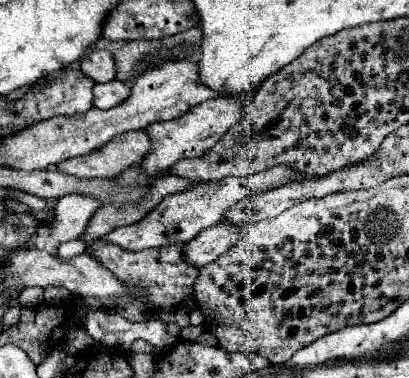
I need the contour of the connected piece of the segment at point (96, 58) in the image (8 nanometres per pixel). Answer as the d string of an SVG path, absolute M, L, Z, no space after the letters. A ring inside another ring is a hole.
M92 49L84 55L80 61L80 71L88 77L92 77L96 83L108 83L116 77L114 59L110 51L104 49Z

